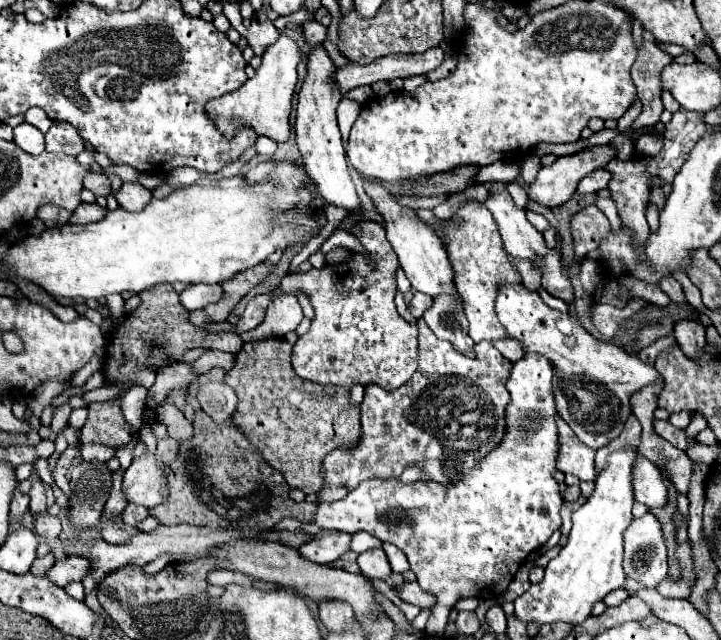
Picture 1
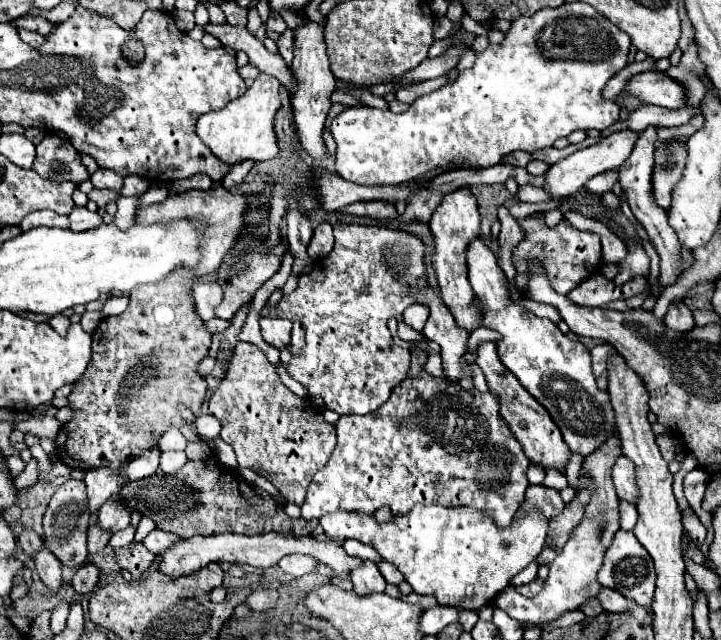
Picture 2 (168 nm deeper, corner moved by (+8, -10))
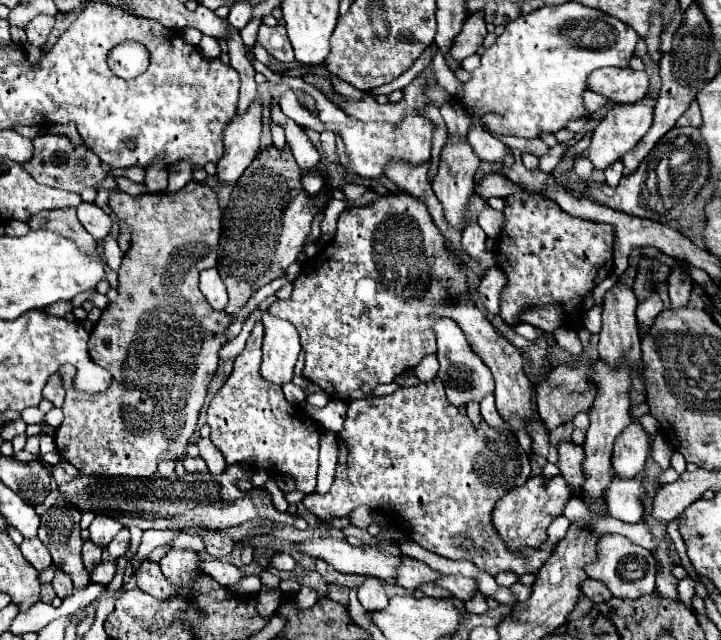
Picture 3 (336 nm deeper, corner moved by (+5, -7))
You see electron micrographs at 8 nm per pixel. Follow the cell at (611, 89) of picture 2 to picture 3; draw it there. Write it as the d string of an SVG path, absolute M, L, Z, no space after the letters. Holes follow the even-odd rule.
M586 90L584 92L583 101L584 101L585 107L591 113L596 112L604 105L606 105L608 102L607 98L591 90Z

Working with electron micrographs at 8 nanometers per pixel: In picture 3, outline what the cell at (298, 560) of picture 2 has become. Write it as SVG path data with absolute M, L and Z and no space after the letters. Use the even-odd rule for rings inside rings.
M275 554L271 558L271 566L277 570L295 570L295 558L291 554Z

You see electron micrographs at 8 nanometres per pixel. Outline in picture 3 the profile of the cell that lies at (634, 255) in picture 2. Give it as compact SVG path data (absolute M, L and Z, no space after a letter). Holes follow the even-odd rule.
M602 305L601 306L593 306L590 310L588 310L584 317L583 323L584 327L589 330L591 334L599 334L602 327Z

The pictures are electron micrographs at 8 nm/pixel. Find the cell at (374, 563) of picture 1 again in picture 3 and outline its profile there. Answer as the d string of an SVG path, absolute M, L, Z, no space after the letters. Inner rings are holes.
M367 576L365 582L357 588L357 598L367 612L383 610L387 606L387 594L383 588L383 582L375 580L373 576Z

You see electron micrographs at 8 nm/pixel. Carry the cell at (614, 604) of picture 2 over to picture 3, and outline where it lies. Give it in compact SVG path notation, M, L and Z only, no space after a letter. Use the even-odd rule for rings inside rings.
M587 578L587 580L583 582L581 592L583 592L587 598L591 598L593 602L603 602L603 600L611 600L611 598L613 598L611 592L609 592L609 588L607 588L603 582L591 580L591 578Z

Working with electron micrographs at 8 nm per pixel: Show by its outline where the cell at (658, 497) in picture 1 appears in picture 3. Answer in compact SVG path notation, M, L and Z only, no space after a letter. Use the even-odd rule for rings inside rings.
M629 424L615 440L613 468L621 478L635 478L645 464L649 434L639 424Z

